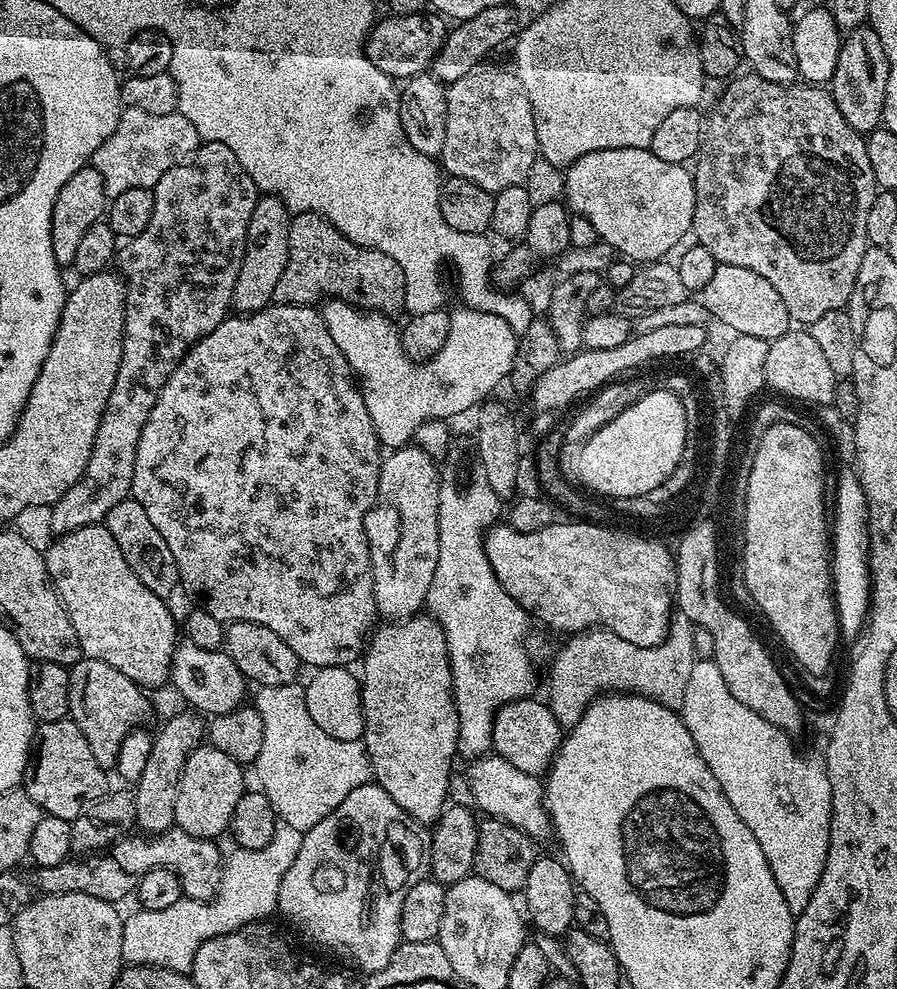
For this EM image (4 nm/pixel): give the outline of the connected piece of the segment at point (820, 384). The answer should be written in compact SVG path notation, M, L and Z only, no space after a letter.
M790 330L769 343L766 350L764 383L769 389L772 387L777 392L777 397L787 398L792 402L801 400L804 404L828 406L834 398L837 379L834 370L830 370L828 359L822 355L822 349L814 343L811 331Z

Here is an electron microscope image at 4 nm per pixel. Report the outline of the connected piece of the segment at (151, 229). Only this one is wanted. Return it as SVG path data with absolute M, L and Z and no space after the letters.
M222 142L201 143L191 160L174 166L174 170L166 170L166 174L158 178L152 193L154 214L150 226L146 226L142 234L127 237L119 245L114 261L124 282L124 341L118 378L114 378L110 402L106 402L102 422L98 422L94 450L90 450L90 462L86 462L82 478L78 478L78 482L74 482L74 486L70 486L70 490L66 490L47 513L53 537L82 530L82 526L103 524L118 502L129 499L138 438L142 438L142 426L146 426L146 418L150 418L150 410L154 410L162 386L166 386L170 374L192 345L223 322L232 308L234 282L238 282L238 270L242 270L242 258L246 254L250 214L254 214L258 199L258 189L250 174L242 170L242 162L234 158L234 150L222 146Z

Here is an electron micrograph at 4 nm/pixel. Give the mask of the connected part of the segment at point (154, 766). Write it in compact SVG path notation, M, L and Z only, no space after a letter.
M183 710L172 716L152 737L150 758L142 770L142 778L134 785L135 827L141 833L157 836L176 823L174 818L174 802L178 798L178 782L182 778L182 766L186 766L186 758L201 747L206 736L206 720L203 715L192 710Z

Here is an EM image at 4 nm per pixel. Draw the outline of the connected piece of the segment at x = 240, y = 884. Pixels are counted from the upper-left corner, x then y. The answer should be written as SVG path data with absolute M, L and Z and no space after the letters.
M283 822L277 823L276 837L262 850L246 850L236 848L232 853L227 853L220 869L220 885L216 895L210 900L190 900L181 898L174 902L174 906L169 906L167 910L136 910L136 913L125 919L122 930L122 958L125 965L139 966L148 964L151 968L169 968L175 972L191 973L194 954L202 942L206 942L215 936L230 934L247 924L264 922L269 919L271 912L277 911L278 886L282 886L282 878L286 878L286 870L294 863L294 858L298 858L298 850L302 846L303 832L294 830L294 826Z

